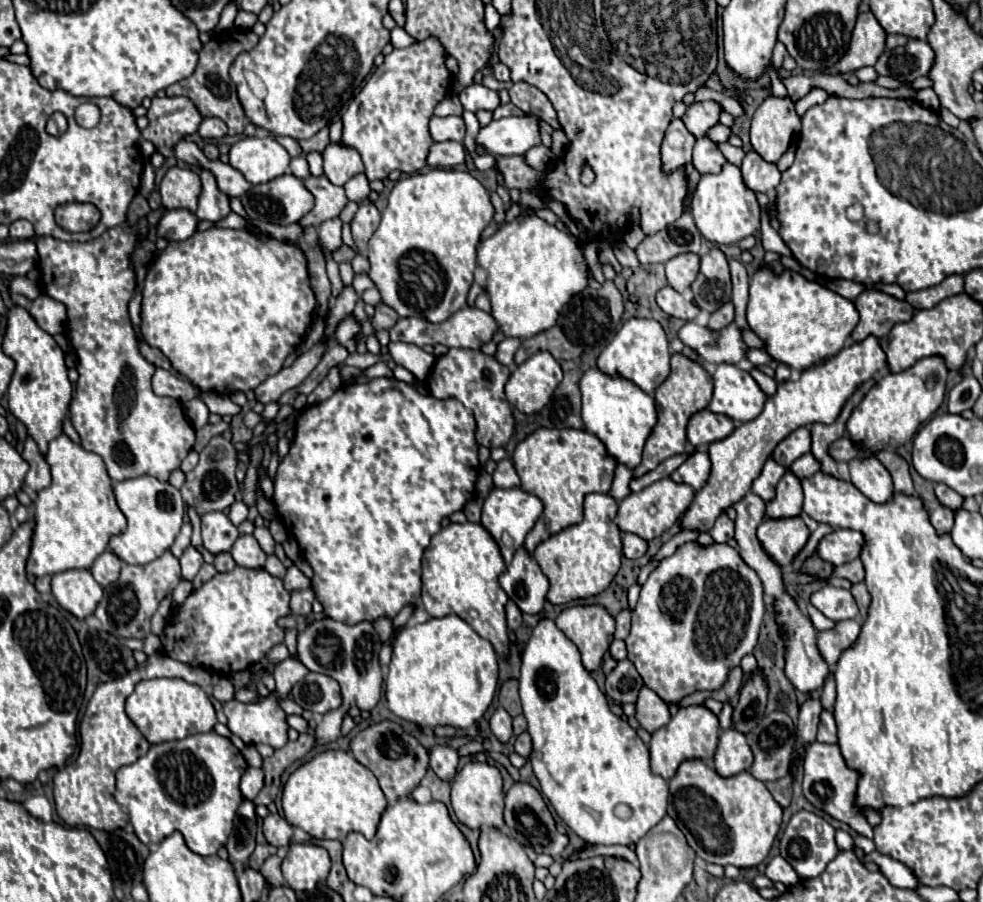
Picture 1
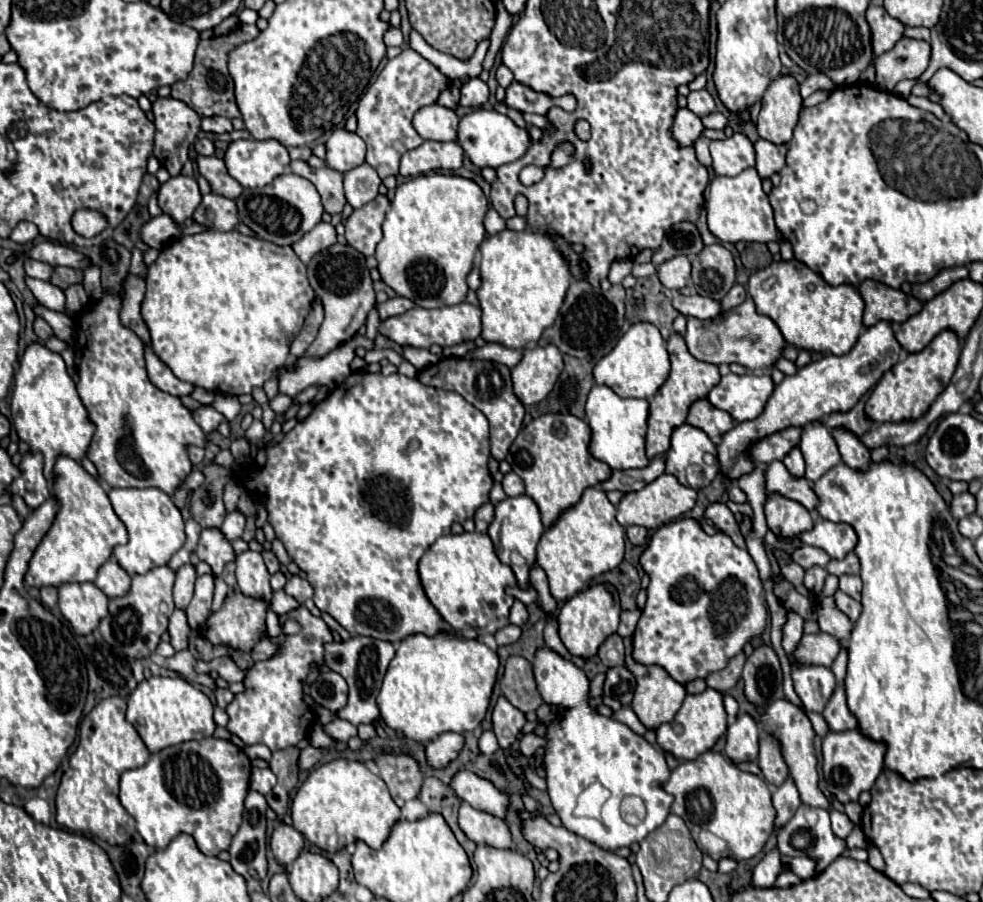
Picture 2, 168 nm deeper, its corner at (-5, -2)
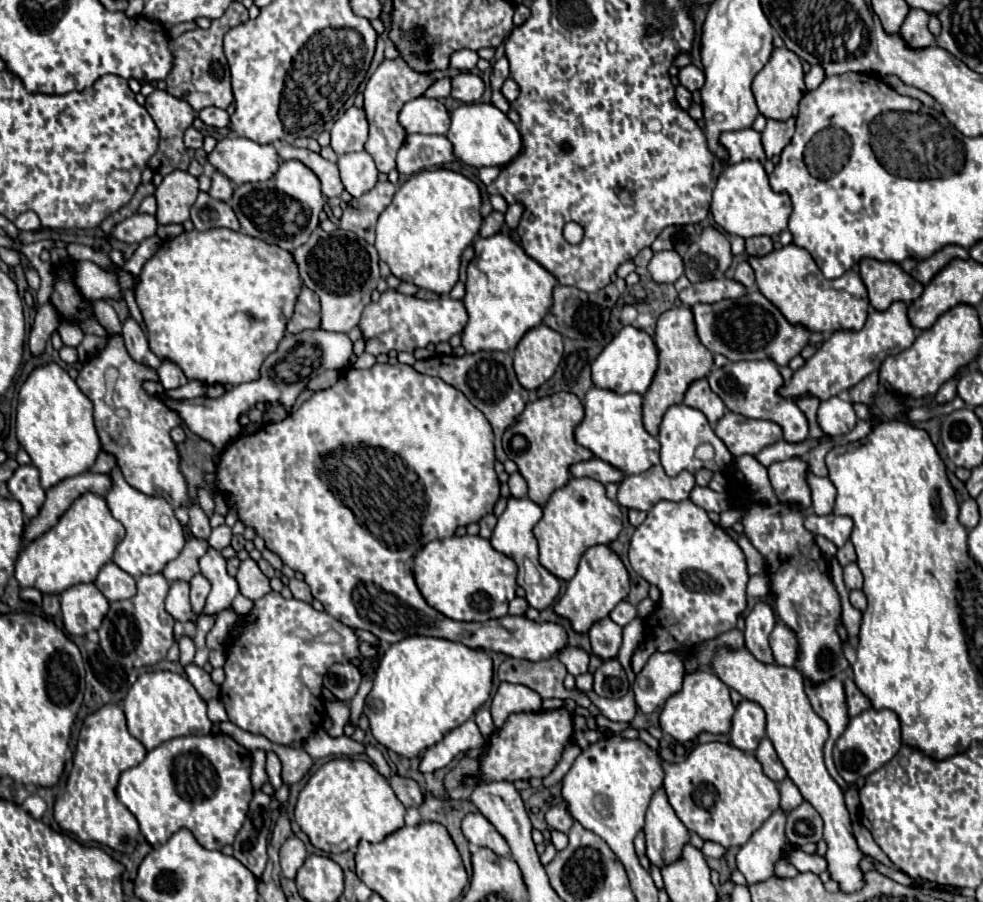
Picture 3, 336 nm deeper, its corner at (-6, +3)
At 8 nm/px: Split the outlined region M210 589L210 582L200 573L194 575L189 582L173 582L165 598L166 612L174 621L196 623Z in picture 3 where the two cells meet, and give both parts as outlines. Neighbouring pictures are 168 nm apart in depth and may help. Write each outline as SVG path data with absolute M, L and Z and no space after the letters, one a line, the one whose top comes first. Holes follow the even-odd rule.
M196 574L189 581L190 584L190 602L194 612L197 615L201 615L202 610L204 609L206 598L208 593L210 593L211 585L202 574Z
M176 581L170 585L167 598L165 598L165 609L174 621L195 622L199 615L194 612L190 602L189 582Z

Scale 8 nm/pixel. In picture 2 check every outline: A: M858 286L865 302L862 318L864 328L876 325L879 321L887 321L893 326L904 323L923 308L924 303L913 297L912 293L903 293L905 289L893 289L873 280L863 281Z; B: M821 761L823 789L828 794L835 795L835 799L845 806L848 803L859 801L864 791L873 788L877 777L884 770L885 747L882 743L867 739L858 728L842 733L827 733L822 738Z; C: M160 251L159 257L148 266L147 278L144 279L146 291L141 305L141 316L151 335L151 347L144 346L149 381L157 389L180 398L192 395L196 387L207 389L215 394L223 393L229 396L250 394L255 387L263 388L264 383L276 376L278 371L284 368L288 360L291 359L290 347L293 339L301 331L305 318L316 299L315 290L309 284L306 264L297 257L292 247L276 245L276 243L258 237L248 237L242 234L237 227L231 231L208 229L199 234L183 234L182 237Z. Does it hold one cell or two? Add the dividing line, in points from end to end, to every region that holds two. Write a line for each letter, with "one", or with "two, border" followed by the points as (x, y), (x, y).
A: one
B: one
C: two, border (151, 347), (178, 378), (190, 382), (195, 387)

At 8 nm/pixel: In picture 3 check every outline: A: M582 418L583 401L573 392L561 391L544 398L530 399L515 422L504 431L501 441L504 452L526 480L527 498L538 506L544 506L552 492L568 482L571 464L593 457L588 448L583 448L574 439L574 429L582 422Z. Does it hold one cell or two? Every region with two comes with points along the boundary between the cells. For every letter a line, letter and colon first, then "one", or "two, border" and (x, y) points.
A: one

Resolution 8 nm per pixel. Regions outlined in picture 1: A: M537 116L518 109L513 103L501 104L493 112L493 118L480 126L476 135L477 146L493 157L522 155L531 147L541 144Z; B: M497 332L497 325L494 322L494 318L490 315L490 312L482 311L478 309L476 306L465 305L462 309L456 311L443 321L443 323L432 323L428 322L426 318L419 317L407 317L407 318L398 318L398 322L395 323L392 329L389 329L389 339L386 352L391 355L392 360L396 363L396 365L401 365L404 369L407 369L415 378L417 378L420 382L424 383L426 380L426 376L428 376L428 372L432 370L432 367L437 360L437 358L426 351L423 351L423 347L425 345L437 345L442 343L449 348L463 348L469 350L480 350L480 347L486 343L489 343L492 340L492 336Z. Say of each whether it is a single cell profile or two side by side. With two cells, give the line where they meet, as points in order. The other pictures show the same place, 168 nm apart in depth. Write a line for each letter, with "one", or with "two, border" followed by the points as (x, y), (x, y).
A: two, border (529, 114), (511, 115), (493, 118)
B: two, border (391, 341), (412, 342), (421, 348)

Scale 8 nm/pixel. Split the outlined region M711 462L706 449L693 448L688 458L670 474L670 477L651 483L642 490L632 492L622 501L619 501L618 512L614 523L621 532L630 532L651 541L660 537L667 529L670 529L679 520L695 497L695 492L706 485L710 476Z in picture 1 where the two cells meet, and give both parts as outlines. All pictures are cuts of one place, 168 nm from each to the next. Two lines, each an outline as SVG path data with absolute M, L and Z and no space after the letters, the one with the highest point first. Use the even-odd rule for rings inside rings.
M693 448L688 458L670 474L674 482L686 483L695 492L706 485L710 476L711 462L706 449Z
M670 477L660 479L648 487L643 487L640 491L630 493L619 501L614 523L621 532L634 533L648 542L655 537L660 537L667 529L676 524L690 508L694 497L695 489L686 483L674 482Z

